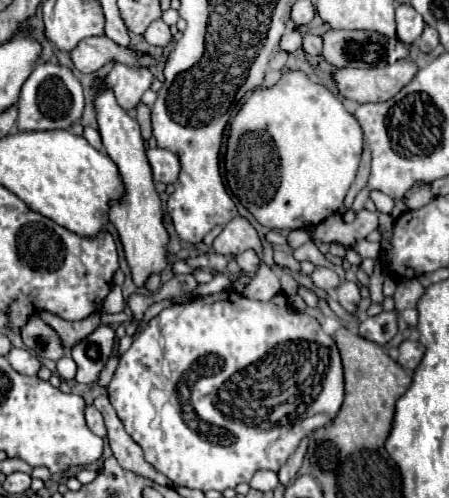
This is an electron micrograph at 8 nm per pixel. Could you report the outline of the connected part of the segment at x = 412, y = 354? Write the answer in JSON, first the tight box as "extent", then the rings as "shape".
{"extent":[397,339,425,369],"shape":[[[405,339],[401,345],[399,345],[399,359],[397,363],[405,369],[415,369],[419,365],[419,361],[423,359],[423,353],[425,353],[425,347],[419,343],[419,341],[411,341],[411,339]]]}

